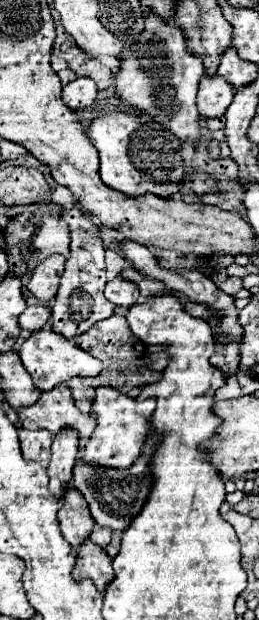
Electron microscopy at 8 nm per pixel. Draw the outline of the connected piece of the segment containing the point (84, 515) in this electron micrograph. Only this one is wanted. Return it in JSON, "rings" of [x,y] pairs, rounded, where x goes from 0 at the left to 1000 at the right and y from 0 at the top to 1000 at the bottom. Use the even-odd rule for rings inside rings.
{"rings":[[[286,785],[247,798],[239,818],[224,824],[224,840],[247,866],[278,882],[309,882],[363,856],[340,811],[324,808],[324,802],[309,802],[309,795],[293,795]]]}

